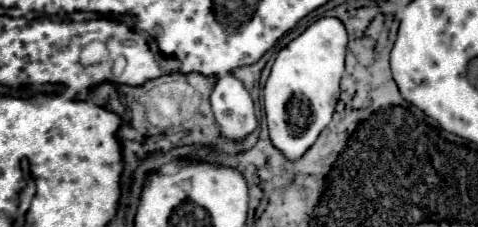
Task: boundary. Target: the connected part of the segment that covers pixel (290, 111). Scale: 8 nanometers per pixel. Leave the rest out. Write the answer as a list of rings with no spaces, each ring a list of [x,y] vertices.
[[[323,17],[279,51],[263,89],[263,101],[269,137],[287,159],[301,157],[331,121],[335,103],[339,99],[345,47],[345,25],[337,17]]]

